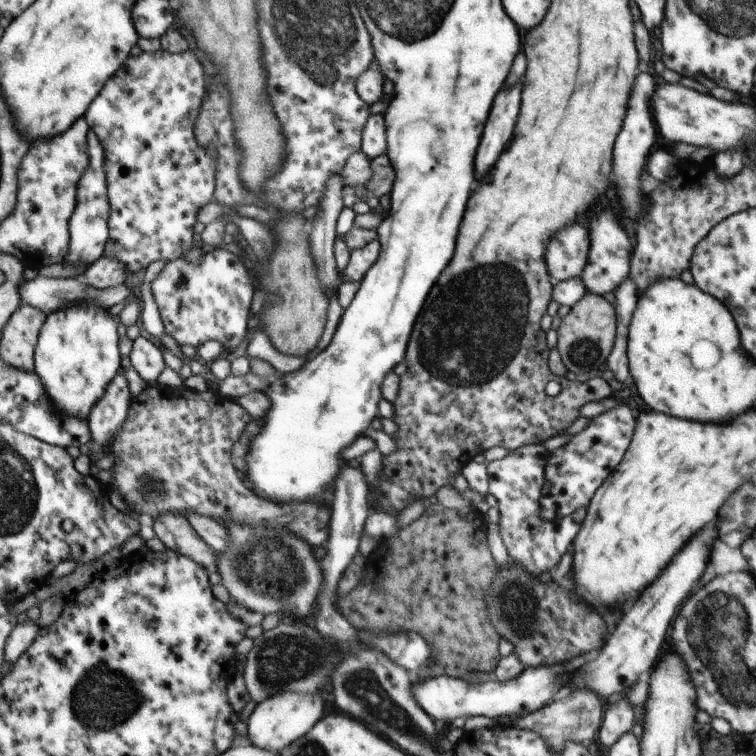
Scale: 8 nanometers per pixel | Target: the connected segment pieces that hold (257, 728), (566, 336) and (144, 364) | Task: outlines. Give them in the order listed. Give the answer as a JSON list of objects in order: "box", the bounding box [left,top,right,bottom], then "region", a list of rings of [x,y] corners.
[{"box":[247,692,324,753],"region":[[[280,692],[276,696],[270,696],[262,700],[254,708],[247,720],[248,742],[262,750],[280,753],[292,742],[299,740],[306,732],[309,732],[324,715],[324,702],[319,694],[306,696],[296,692]]]},{"box":[558,292,617,378],"region":[[[586,292],[568,315],[562,319],[558,328],[558,351],[562,356],[562,363],[569,372],[581,378],[586,378],[598,372],[600,366],[605,365],[612,352],[617,336],[617,315],[615,308],[602,296]]]},{"box":[126,336,167,384],"region":[[[139,336],[134,340],[132,352],[126,363],[130,364],[147,384],[156,382],[167,367],[160,348],[144,336]]]}]

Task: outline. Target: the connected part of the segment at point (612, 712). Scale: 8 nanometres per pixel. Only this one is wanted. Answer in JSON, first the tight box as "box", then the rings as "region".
{"box":[598,700,636,749],"region":[[[618,700],[612,706],[608,706],[608,710],[604,710],[598,740],[604,748],[610,749],[622,734],[631,732],[634,725],[636,725],[634,708],[626,700]]]}

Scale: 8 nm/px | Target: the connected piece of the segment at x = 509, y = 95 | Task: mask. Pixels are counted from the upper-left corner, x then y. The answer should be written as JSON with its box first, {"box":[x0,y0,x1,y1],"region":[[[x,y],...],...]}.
{"box":[476,82,522,174],"region":[[[520,82],[502,88],[498,92],[476,154],[476,174],[484,174],[488,168],[492,168],[492,164],[498,160],[500,152],[504,150],[506,142],[512,140],[520,112],[520,94],[522,94]]]}

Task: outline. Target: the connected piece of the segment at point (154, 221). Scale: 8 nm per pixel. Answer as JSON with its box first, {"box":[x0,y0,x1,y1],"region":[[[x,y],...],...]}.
{"box":[82,49,216,273],"region":[[[162,49],[153,53],[142,51],[140,56],[130,55],[124,60],[82,117],[99,137],[104,149],[109,238],[103,254],[120,260],[128,273],[144,270],[157,260],[178,260],[194,246],[196,214],[202,206],[213,201],[215,189],[216,151],[212,146],[203,149],[194,134],[206,93],[204,70],[192,50],[182,54],[170,54]]]}

